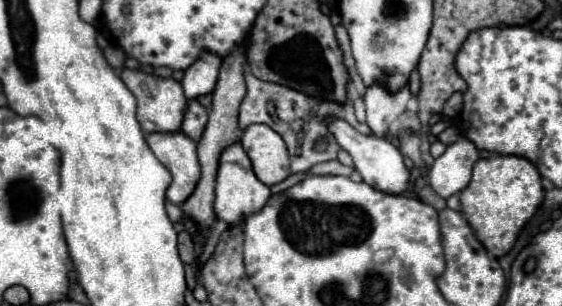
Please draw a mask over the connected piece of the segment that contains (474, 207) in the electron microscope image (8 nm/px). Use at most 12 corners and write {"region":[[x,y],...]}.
{"region":[[516,155],[478,159],[463,216],[502,257],[536,213],[540,173]]}

